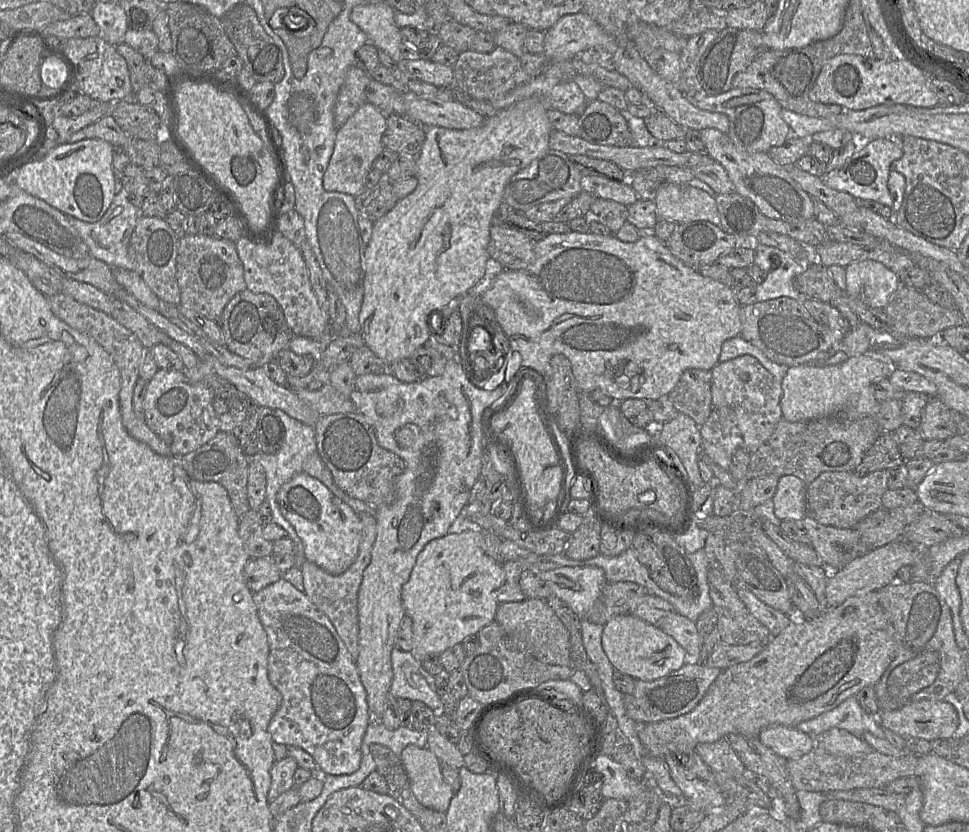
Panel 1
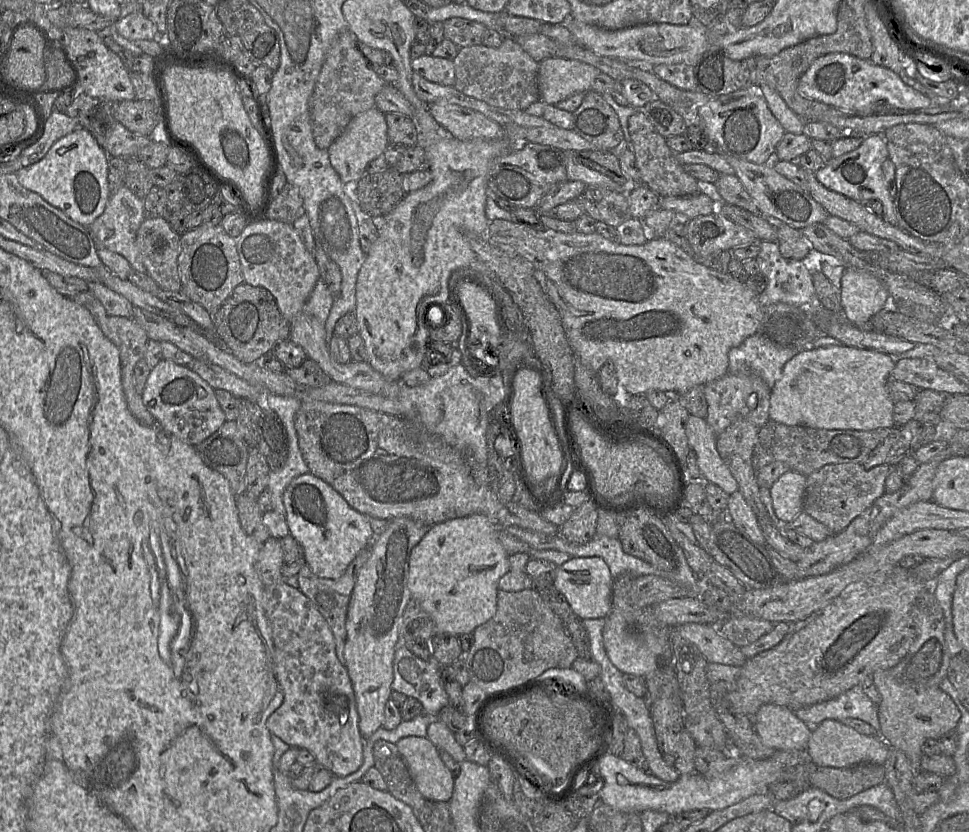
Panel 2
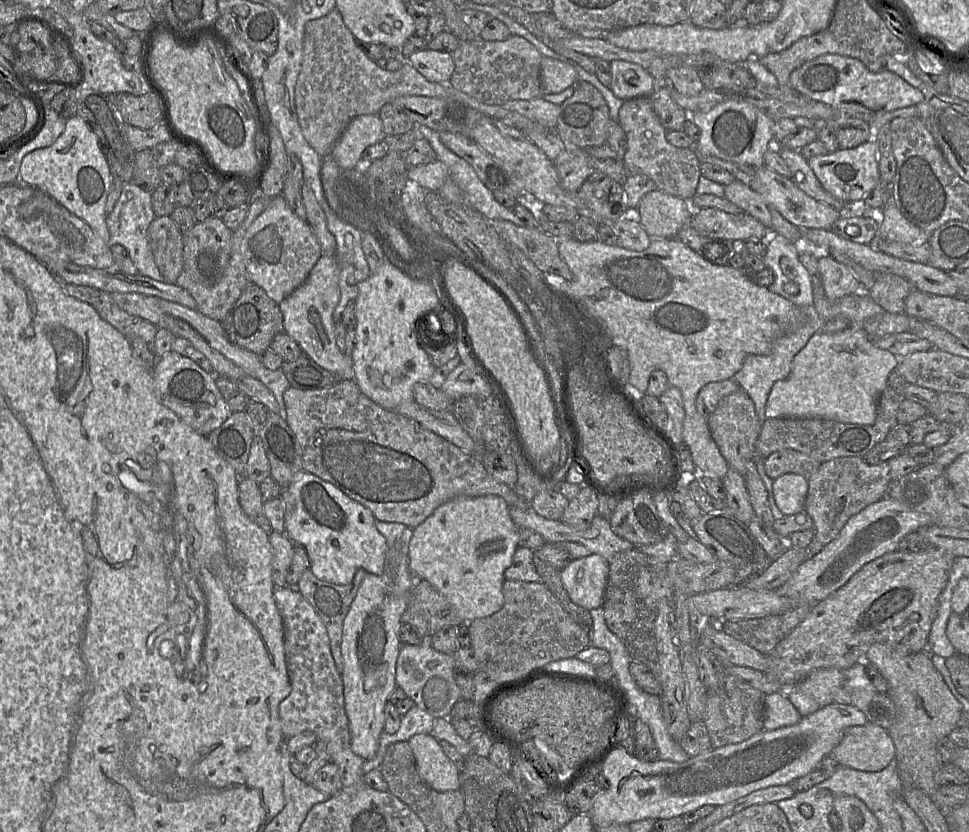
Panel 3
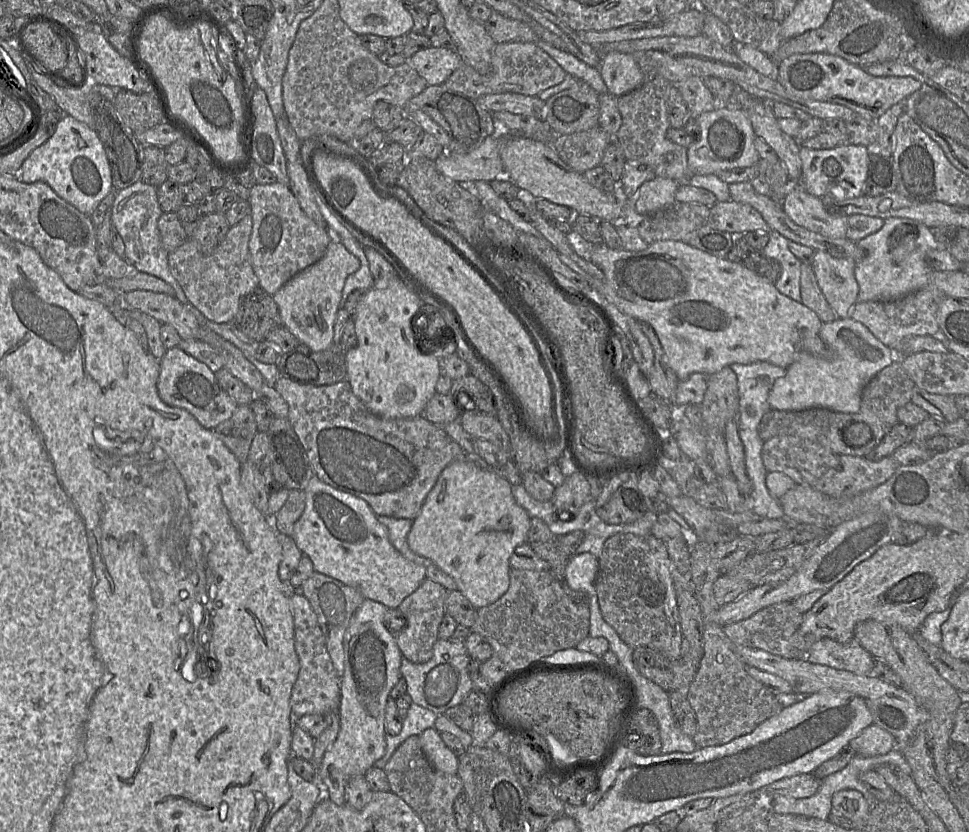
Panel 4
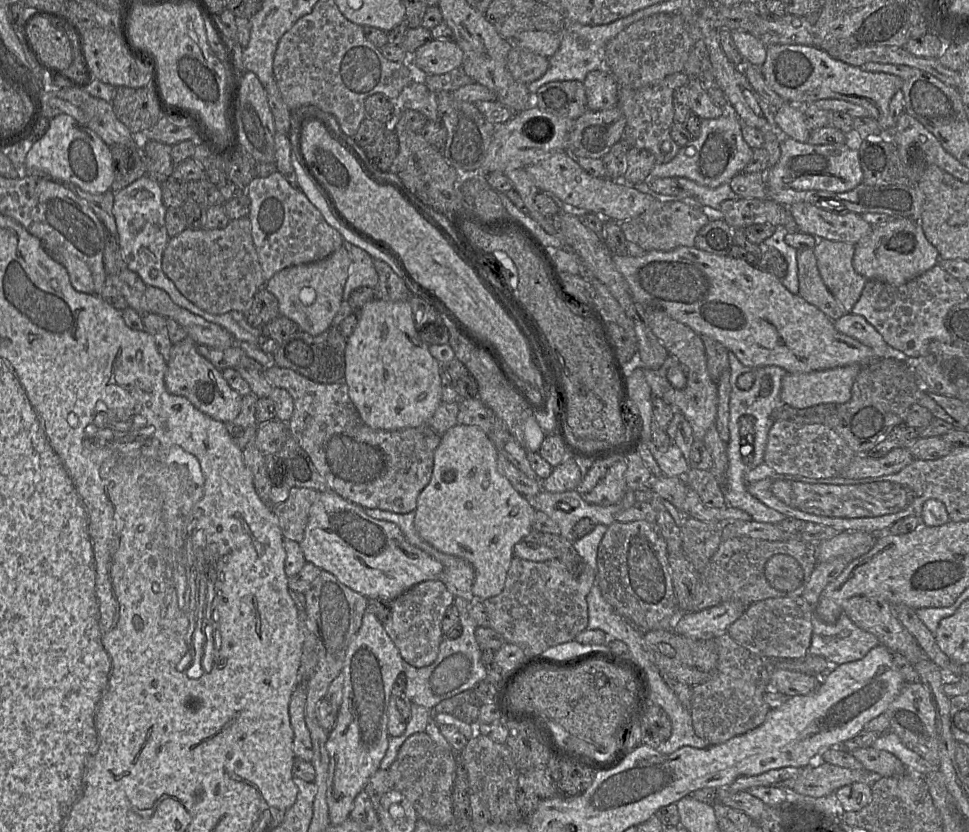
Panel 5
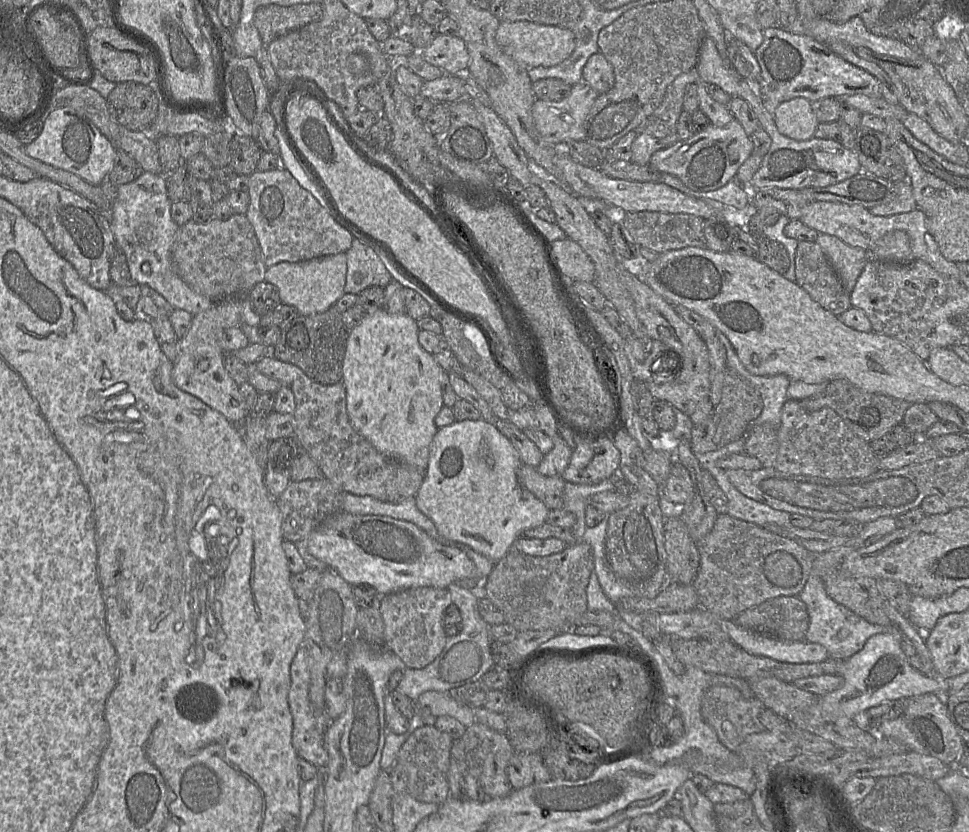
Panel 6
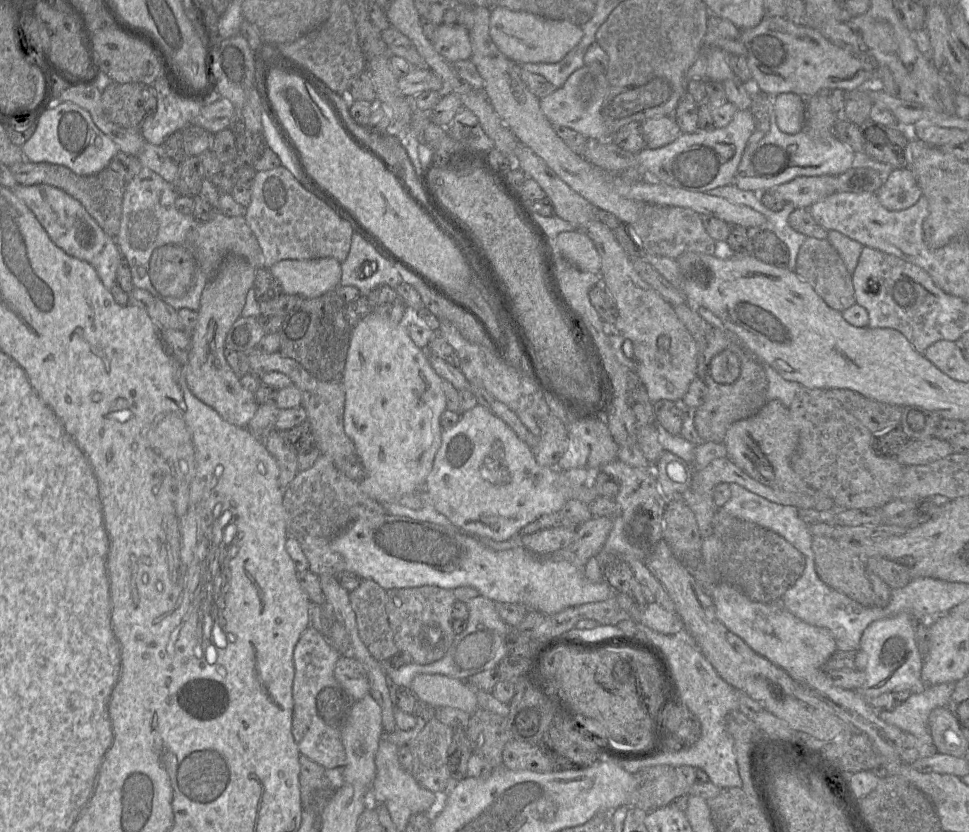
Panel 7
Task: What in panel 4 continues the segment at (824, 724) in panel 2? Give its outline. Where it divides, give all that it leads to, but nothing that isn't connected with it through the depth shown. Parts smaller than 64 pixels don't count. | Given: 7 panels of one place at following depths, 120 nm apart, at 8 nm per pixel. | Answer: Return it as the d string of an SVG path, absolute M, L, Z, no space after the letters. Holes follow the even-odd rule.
M871 724L861 730L849 744L856 755L878 756L890 752L896 747L896 740L885 729L876 724Z

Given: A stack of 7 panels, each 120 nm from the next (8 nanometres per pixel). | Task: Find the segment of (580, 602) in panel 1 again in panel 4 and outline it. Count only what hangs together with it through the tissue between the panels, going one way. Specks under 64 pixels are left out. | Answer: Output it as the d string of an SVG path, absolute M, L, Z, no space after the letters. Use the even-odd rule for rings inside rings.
M589 553L574 554L566 563L565 583L573 591L583 592L589 597L596 593L599 559Z

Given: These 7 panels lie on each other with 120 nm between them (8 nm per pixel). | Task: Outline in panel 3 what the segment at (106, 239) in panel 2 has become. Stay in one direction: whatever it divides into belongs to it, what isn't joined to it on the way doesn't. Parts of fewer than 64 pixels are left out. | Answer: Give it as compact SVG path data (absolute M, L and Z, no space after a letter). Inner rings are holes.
M133 182L124 184L117 203L106 217L106 224L110 234L110 244L108 245L110 247L114 244L122 245L128 251L139 274L165 283L165 278L154 261L147 235L149 225L156 218L152 208L151 195L152 193L144 191Z

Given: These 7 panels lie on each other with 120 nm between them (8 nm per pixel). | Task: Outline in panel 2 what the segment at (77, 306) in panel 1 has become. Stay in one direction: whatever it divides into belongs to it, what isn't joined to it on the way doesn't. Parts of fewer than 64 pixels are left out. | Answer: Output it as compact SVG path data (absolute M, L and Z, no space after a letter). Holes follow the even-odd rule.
M90 291L79 293L73 296L72 300L84 306L91 313L104 335L119 349L122 387L131 414L141 424L145 426L154 426L155 419L147 410L143 403L142 395L136 392L134 385L134 368L136 364L144 358L149 341L146 331L133 318L109 315L102 303Z

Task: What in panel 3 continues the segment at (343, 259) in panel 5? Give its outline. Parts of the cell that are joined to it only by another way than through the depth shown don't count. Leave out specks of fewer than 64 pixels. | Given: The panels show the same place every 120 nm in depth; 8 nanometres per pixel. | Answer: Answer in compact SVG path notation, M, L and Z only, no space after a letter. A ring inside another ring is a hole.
M322 254L305 282L295 289L280 304L283 314L284 332L298 343L302 352L311 357L322 368L334 372L343 380L354 378L353 362L336 345L333 312L340 299L340 266L335 256Z

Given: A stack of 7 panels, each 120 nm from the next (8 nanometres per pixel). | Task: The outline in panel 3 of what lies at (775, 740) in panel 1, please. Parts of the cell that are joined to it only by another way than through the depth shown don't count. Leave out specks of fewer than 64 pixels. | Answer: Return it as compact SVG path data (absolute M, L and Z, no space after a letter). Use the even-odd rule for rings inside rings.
M782 690L768 693L764 698L763 729L775 730L799 722L800 713Z

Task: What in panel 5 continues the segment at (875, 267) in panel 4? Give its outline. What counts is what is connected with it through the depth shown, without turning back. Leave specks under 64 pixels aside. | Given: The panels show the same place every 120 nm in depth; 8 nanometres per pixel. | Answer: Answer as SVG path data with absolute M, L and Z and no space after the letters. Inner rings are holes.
M892 218L876 226L855 244L853 268L867 280L879 280L891 285L902 285L923 274L939 262L937 249L926 239L918 223L906 218Z

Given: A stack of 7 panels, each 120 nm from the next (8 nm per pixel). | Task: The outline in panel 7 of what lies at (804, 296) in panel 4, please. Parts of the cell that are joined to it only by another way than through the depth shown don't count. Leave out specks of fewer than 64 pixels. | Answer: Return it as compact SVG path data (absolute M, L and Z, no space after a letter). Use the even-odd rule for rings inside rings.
M807 237L799 249L795 272L814 289L830 308L841 313L856 303L852 275L828 239Z

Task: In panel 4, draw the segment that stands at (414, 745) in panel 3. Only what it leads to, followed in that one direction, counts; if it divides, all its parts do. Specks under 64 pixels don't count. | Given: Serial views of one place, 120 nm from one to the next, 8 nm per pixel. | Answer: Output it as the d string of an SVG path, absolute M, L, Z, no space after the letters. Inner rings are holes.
M434 727L426 729L419 737L426 758L436 770L458 775L459 758L445 745Z

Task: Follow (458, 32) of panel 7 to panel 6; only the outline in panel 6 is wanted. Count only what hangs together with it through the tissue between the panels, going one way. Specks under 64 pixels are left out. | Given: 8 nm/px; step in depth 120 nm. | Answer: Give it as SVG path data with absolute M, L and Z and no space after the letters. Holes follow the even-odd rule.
M440 34L423 50L418 50L425 61L442 69L445 74L462 75L467 72L470 56L459 36Z

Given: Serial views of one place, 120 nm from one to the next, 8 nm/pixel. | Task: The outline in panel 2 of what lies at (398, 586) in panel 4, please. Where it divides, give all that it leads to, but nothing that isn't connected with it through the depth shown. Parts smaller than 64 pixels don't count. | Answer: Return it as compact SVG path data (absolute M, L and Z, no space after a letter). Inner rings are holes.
M303 474L294 478L284 491L283 504L289 535L302 546L306 565L318 577L340 578L349 564L363 549L370 547L376 537L369 517L353 509L334 488L313 474Z

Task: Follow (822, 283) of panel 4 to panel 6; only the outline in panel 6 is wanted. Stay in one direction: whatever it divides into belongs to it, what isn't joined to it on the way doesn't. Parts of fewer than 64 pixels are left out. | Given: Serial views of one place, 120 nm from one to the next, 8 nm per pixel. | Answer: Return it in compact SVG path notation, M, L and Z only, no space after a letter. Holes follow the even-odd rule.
M819 234L816 243L837 273L844 289L851 294L857 279L868 262L869 254L829 234Z

